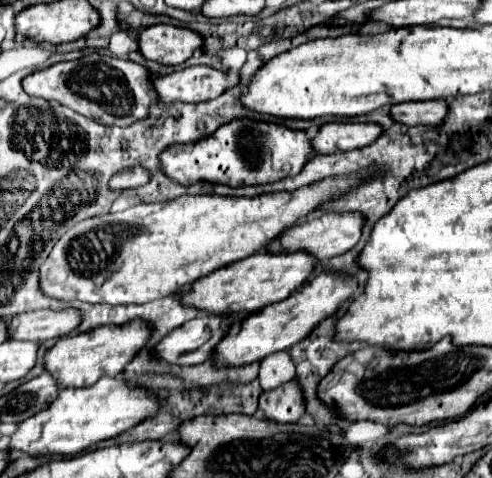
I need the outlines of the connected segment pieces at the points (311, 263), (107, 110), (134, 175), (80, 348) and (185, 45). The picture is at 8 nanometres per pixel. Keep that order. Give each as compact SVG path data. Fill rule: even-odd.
M259 251L257 255L249 255L249 259L241 259L229 267L221 267L221 271L213 271L213 275L197 279L183 301L209 313L255 313L269 303L289 297L313 275L315 265L317 259L305 255L305 251L297 251L297 255L269 255L269 251Z
M91 53L77 61L55 63L43 71L35 71L23 79L25 93L43 99L55 99L61 105L97 121L103 125L129 127L145 115L149 115L149 107L157 103L157 93L149 83L147 67L133 63L129 59L117 59L109 55Z
M137 165L133 169L125 169L121 173L117 173L113 179L111 179L111 189L115 191L121 191L121 189L135 189L139 185L145 185L149 183L151 179L151 173L145 171L145 167Z
M133 319L133 323L127 323L125 327L97 327L91 333L61 337L45 355L45 371L57 379L59 387L89 387L99 377L117 377L145 347L145 327L147 323L141 323L141 319Z
M157 23L139 35L139 51L143 57L163 65L181 65L197 49L203 49L203 35L189 27Z

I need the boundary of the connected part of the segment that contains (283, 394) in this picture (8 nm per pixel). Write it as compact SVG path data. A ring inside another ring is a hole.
M297 379L287 381L281 387L275 387L271 391L263 391L259 397L259 409L265 411L265 417L277 423L297 423L303 415L305 415L305 397L303 397L303 389L301 383Z

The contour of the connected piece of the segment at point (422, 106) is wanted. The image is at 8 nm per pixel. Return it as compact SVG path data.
M431 99L425 103L397 103L391 107L391 115L397 123L405 125L427 125L437 127L445 119L449 103L443 99Z

